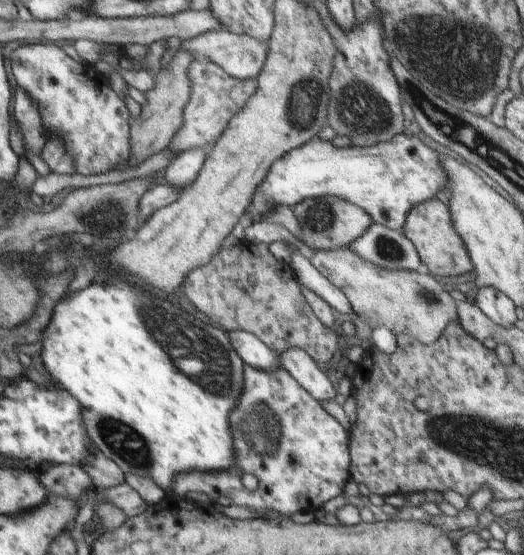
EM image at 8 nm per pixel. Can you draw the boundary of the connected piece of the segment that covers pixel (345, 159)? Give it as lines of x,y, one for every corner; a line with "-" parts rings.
399,134
392,141
378,143
367,147
339,148
332,145
332,141
314,138
305,142
304,146
286,153
278,161
274,162
272,169
261,182
252,198
251,206
246,214
251,219
248,226
256,221
262,221
273,207
285,206
293,208
307,198
334,197
364,208
370,214
373,222
397,231
405,226
405,217
413,206
420,205
436,196
438,190
450,186
449,175
445,173
445,167
441,166
438,154
424,146
417,136

